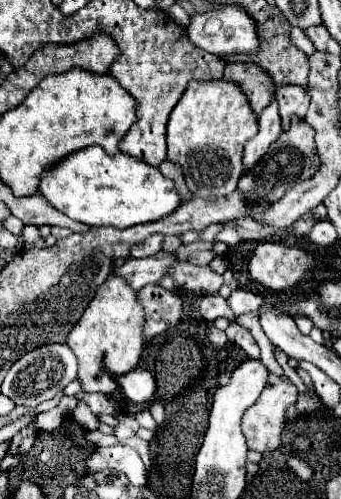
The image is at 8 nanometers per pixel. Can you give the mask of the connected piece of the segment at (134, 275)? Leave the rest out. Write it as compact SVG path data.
M154 254L150 258L140 258L140 260L132 260L128 258L122 266L114 268L112 274L122 276L136 292L148 284L156 284L160 282L162 274L168 272L168 266L176 264L172 254Z

